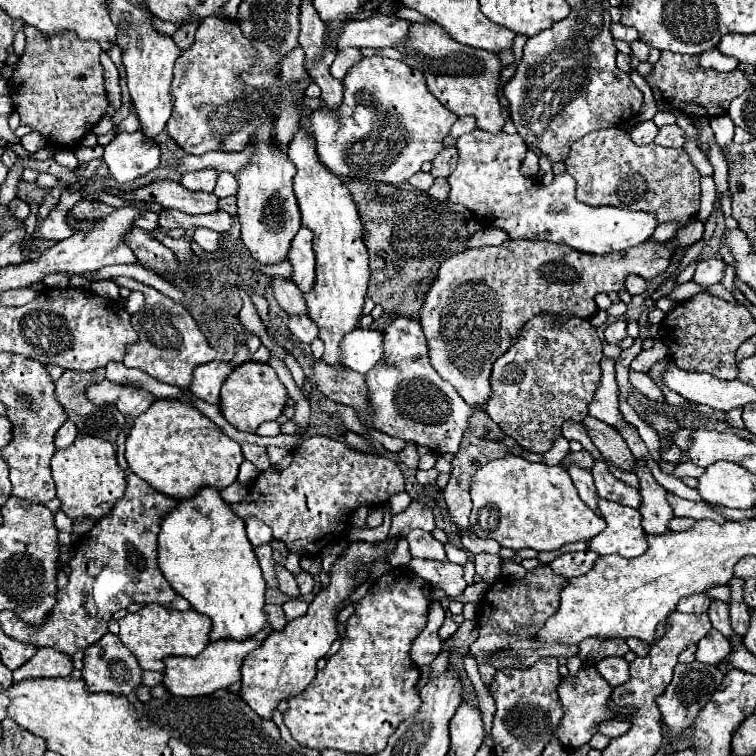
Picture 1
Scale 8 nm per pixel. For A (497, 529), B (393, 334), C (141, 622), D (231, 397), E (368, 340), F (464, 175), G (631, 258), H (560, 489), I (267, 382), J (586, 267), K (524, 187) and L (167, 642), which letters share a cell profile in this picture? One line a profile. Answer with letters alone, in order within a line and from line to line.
A H
B
C L
D I
E
F K
G J

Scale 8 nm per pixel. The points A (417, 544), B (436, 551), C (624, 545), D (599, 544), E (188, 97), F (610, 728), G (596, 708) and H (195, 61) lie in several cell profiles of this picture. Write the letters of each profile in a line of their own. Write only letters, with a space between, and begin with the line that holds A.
A B
C D
E H
F
G

